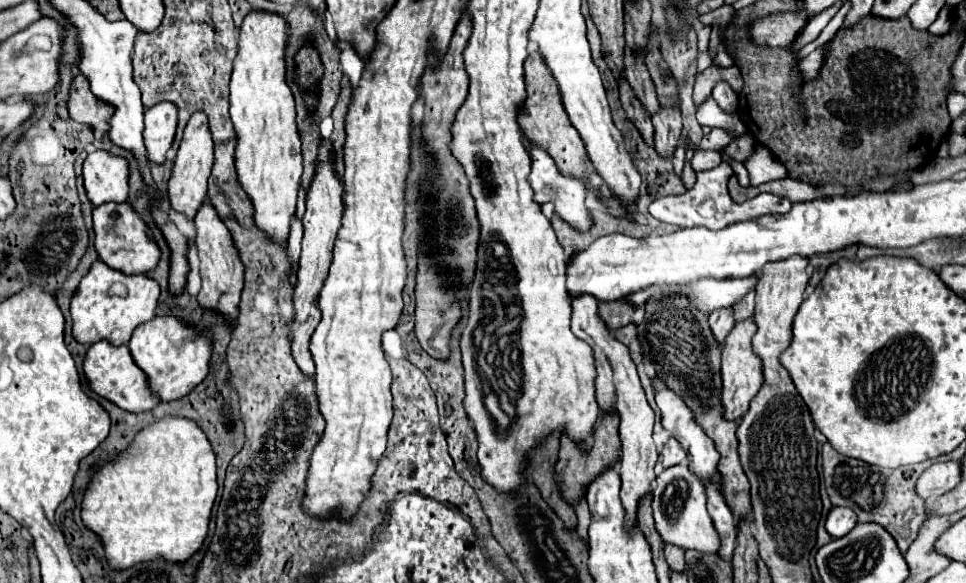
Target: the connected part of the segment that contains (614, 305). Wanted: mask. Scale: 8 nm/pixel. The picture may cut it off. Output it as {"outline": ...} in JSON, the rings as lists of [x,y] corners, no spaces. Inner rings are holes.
{"outline":[[[627,299],[599,303],[599,315],[603,317],[609,329],[617,329],[631,323],[633,313],[635,313],[635,305],[631,305]]]}

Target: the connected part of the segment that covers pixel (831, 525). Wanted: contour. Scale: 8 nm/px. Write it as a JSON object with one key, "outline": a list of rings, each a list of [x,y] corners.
{"outline":[[[833,507],[825,521],[827,533],[835,539],[847,535],[855,525],[857,525],[857,517],[855,517],[855,511],[849,507]]]}

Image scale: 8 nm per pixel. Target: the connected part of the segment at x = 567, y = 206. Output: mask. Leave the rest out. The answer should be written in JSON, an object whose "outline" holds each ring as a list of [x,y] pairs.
{"outline":[[[531,147],[531,159],[533,159],[533,167],[531,167],[531,187],[535,191],[535,201],[539,201],[541,205],[547,201],[555,203],[555,211],[567,221],[571,223],[575,229],[585,231],[591,227],[591,217],[587,213],[585,207],[585,197],[587,197],[587,189],[583,183],[579,183],[579,179],[573,177],[565,177],[559,173],[559,169],[555,167],[555,161],[551,159],[551,155],[547,155],[543,149],[539,147]]]}

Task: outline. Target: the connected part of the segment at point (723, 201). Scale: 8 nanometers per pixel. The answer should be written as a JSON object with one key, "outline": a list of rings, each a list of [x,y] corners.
{"outline":[[[721,163],[719,167],[715,167],[711,171],[699,171],[693,189],[689,189],[683,195],[667,195],[667,197],[655,199],[649,205],[649,213],[659,221],[673,223],[677,227],[703,227],[705,225],[705,227],[713,227],[713,229],[723,229],[727,225],[733,225],[739,221],[749,221],[759,215],[787,213],[791,209],[789,199],[779,199],[775,195],[757,195],[745,203],[735,203],[727,191],[727,181],[731,175],[733,175],[733,171],[727,163]]]}

